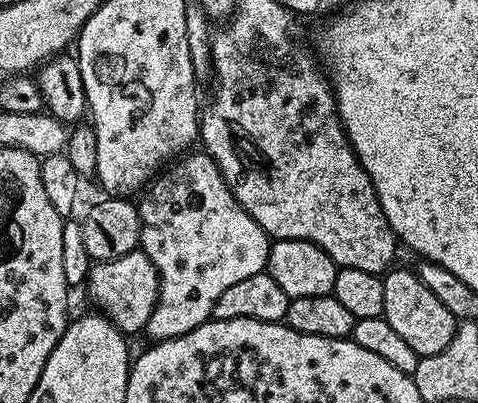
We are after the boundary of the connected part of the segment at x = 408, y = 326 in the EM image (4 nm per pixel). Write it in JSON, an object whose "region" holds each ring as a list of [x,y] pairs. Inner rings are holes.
{"region":[[[390,268],[383,277],[383,307],[385,308],[383,315],[387,319],[387,323],[391,323],[391,327],[395,327],[398,335],[411,346],[411,351],[417,353],[418,358],[439,355],[439,351],[443,351],[443,347],[447,347],[447,343],[451,343],[459,324],[458,318],[453,317],[451,311],[447,311],[447,307],[443,307],[443,303],[439,303],[436,295],[417,278],[416,272],[412,268],[397,268]]]}

